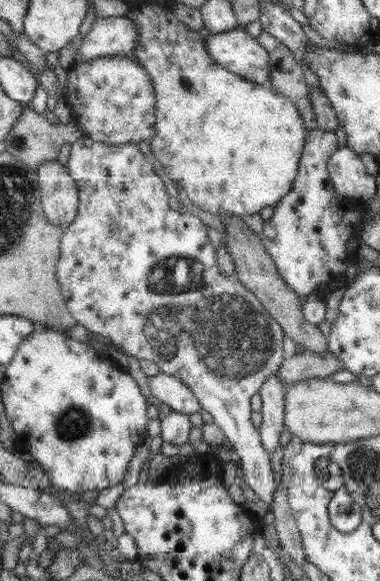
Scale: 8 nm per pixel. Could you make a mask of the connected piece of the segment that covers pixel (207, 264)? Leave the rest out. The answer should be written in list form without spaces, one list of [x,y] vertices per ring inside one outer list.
[[[88,136],[82,137],[72,144],[67,169],[79,187],[79,215],[72,221],[72,224],[63,231],[61,238],[61,257],[59,260],[58,277],[62,285],[63,295],[66,297],[67,308],[72,317],[79,322],[89,333],[100,334],[110,339],[114,346],[123,349],[124,352],[136,357],[138,360],[152,360],[160,365],[161,372],[176,376],[182,380],[195,393],[196,399],[200,401],[203,410],[212,416],[212,422],[223,432],[225,445],[238,455],[240,468],[242,468],[242,479],[245,484],[254,492],[259,502],[271,505],[272,493],[276,488],[273,481],[272,469],[270,468],[270,455],[264,451],[259,439],[257,428],[251,423],[251,398],[258,394],[262,382],[270,376],[277,374],[279,366],[283,362],[282,340],[284,334],[278,324],[269,316],[264,306],[259,302],[254,293],[245,289],[238,280],[225,277],[219,272],[216,252],[206,237],[208,226],[194,214],[185,212],[184,216],[179,210],[172,210],[168,202],[168,192],[164,186],[164,180],[154,172],[154,166],[149,158],[146,158],[137,144],[104,144],[92,140]]]

